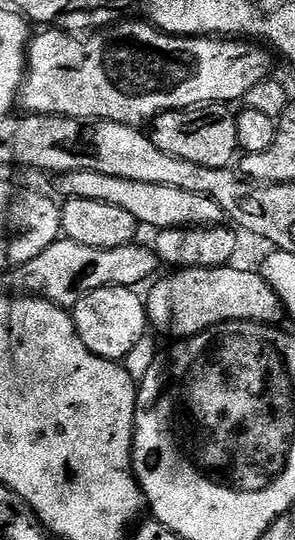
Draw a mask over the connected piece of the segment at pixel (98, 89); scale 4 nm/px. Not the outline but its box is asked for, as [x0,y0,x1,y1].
[18,21,273,128]

